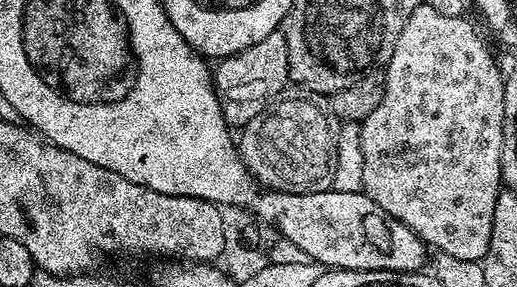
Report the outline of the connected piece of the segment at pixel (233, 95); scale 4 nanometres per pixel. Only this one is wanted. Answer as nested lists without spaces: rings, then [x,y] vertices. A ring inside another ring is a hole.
[[[282,30],[269,33],[269,37],[261,37],[261,41],[249,45],[249,49],[241,49],[228,59],[218,60],[213,67],[213,82],[228,128],[246,127],[249,121],[267,110],[272,100],[282,96],[283,86],[289,83],[288,69],[289,45],[285,45]]]

